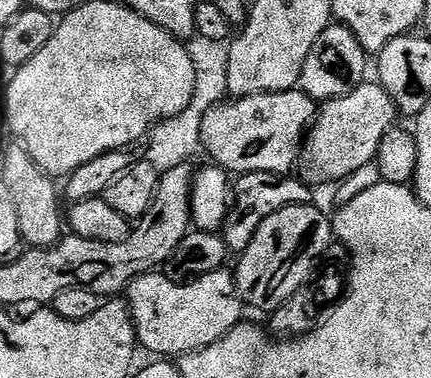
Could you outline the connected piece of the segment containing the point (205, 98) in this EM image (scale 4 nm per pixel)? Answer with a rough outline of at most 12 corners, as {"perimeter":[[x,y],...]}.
{"perimeter":[[196,36],[191,103],[150,134],[160,172],[200,152],[203,117],[229,92],[228,46]]}

